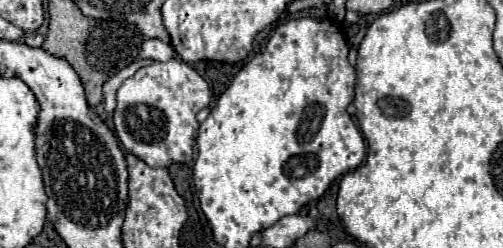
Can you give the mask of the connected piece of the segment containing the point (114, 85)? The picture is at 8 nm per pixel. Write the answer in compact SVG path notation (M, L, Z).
M152 61L132 63L132 65L128 65L126 69L122 69L116 77L112 77L112 79L108 79L108 81L104 83L104 109L106 109L108 113L112 113L114 107L116 107L116 89L120 87L120 83L122 83L126 77L130 77L140 65L148 65L148 63L152 63Z

